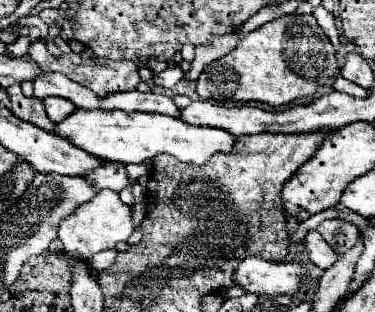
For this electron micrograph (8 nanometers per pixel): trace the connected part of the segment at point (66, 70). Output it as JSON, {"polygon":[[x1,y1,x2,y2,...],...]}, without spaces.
{"polygon":[[31,41,28,54,33,57,33,61,43,69,43,71,59,71,63,75,67,75,69,79,73,79,75,83,81,83,85,87,89,87,91,91,95,91,97,95,107,95,107,93,119,93,119,91,131,91,135,89,135,85,141,81,139,79,139,71,137,65,133,61,111,61,111,59,101,59,97,55,91,53,91,49,83,51,83,53,67,53,61,59,55,59,49,51,44,41]]}

